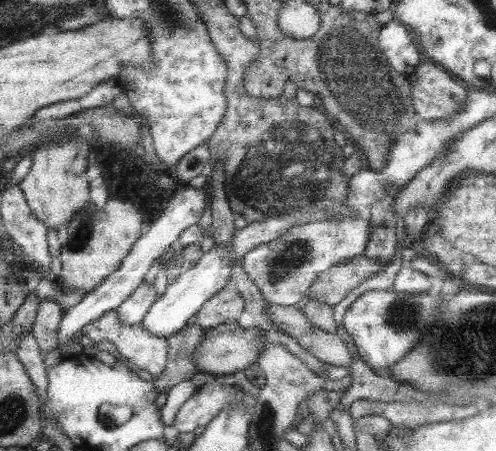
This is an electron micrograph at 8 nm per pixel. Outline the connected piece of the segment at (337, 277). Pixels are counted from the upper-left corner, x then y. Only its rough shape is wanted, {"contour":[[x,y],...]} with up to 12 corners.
{"contour":[[362,254],[319,274],[306,297],[333,307],[385,266]]}

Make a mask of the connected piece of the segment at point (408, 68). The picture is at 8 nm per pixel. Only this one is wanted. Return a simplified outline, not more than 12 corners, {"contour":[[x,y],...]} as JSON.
{"contour":[[393,18],[381,25],[379,52],[407,77],[421,51],[409,29]]}

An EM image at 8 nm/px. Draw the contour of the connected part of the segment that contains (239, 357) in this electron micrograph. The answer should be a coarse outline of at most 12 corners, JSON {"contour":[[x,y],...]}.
{"contour":[[236,321],[203,329],[191,361],[227,379],[248,370],[264,339]]}

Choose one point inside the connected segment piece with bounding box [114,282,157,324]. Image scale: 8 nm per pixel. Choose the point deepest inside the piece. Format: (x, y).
(130, 311)

